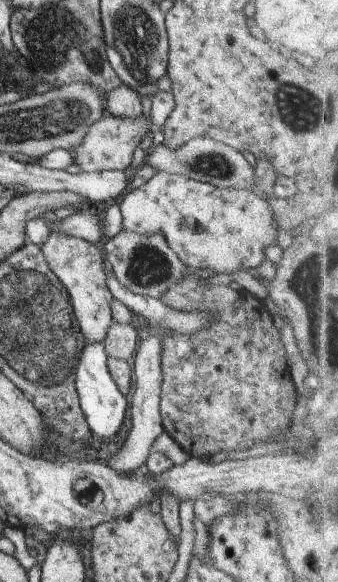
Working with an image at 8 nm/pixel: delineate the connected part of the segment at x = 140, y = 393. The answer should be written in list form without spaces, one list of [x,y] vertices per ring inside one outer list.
[[[152,331],[148,336],[142,337],[135,346],[135,356],[130,361],[135,377],[135,389],[129,400],[129,413],[131,413],[131,425],[127,437],[117,455],[112,455],[108,461],[102,461],[112,470],[120,474],[134,474],[137,468],[148,458],[148,451],[153,440],[164,431],[162,419],[158,410],[159,394],[162,386],[162,369],[160,368],[160,353],[162,337]]]

